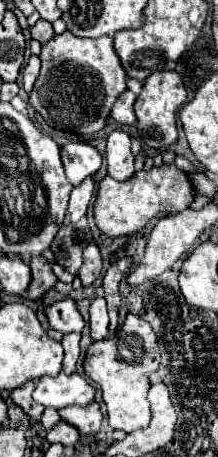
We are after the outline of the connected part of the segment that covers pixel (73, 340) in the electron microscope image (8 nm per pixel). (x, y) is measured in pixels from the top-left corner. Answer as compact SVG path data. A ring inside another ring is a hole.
M78 333L64 335L62 347L64 347L64 367L62 367L62 371L66 375L72 375L76 371L76 361L78 361L78 355L80 355L80 335Z

